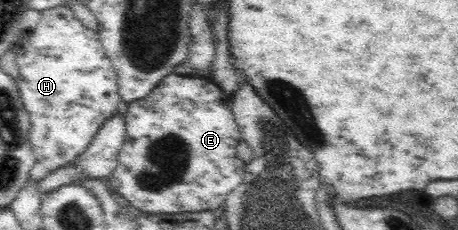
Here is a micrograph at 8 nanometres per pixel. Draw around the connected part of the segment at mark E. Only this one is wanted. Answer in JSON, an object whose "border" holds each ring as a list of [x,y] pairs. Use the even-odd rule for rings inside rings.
{"border":[[[170,74],[167,75],[153,89],[152,94],[143,97],[143,99],[135,99],[131,103],[124,103],[123,106],[129,106],[127,115],[124,115],[125,127],[127,127],[127,135],[125,141],[118,154],[118,165],[114,168],[113,175],[109,175],[108,185],[115,187],[123,197],[125,202],[133,205],[137,209],[146,213],[181,213],[181,211],[218,211],[225,201],[225,195],[229,195],[229,191],[233,191],[233,187],[241,183],[241,179],[245,177],[245,163],[239,159],[237,155],[237,146],[241,141],[241,132],[237,130],[237,122],[234,113],[229,109],[231,97],[226,95],[221,87],[210,78],[199,76],[182,76]]]}

